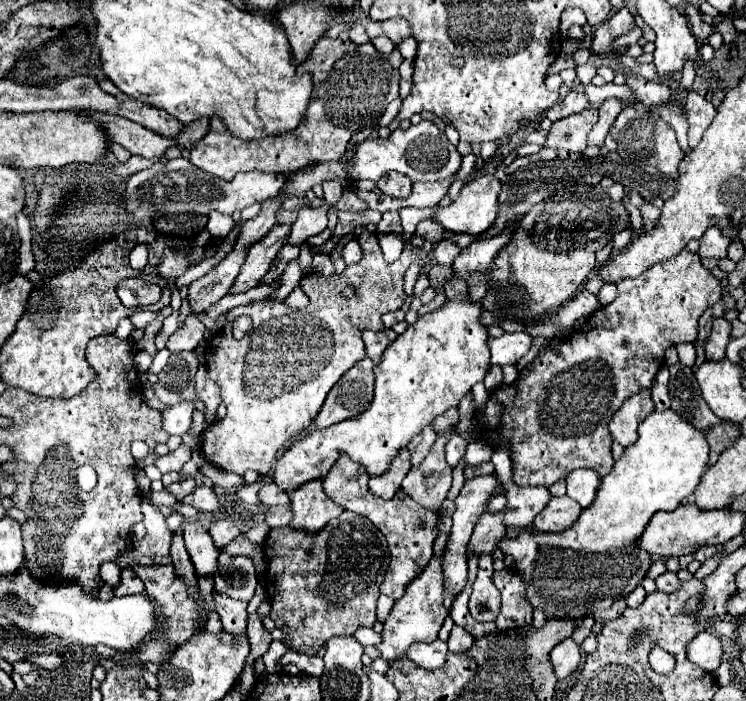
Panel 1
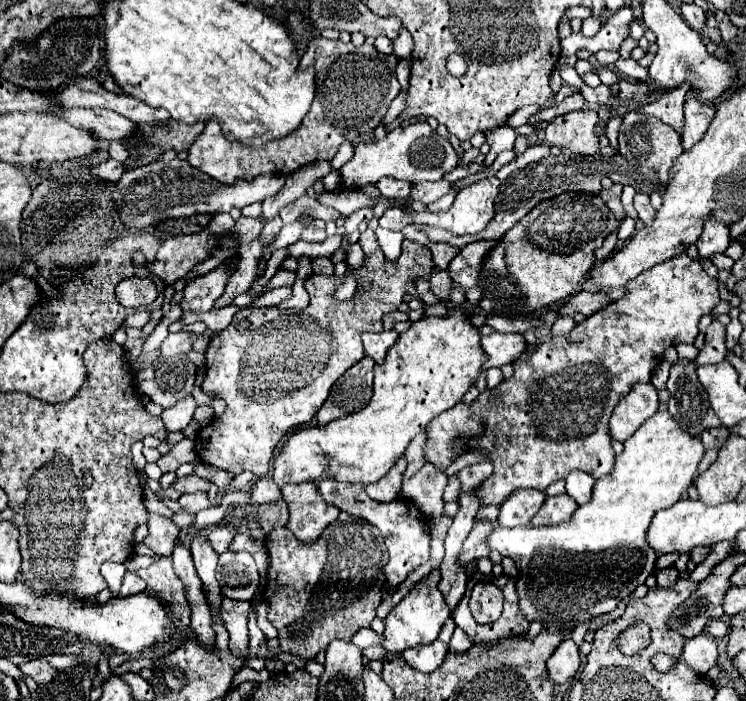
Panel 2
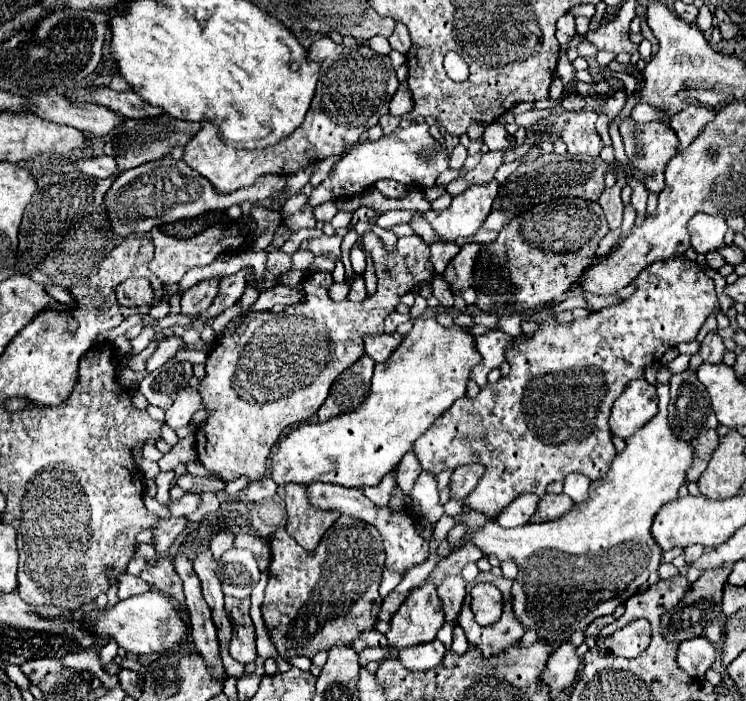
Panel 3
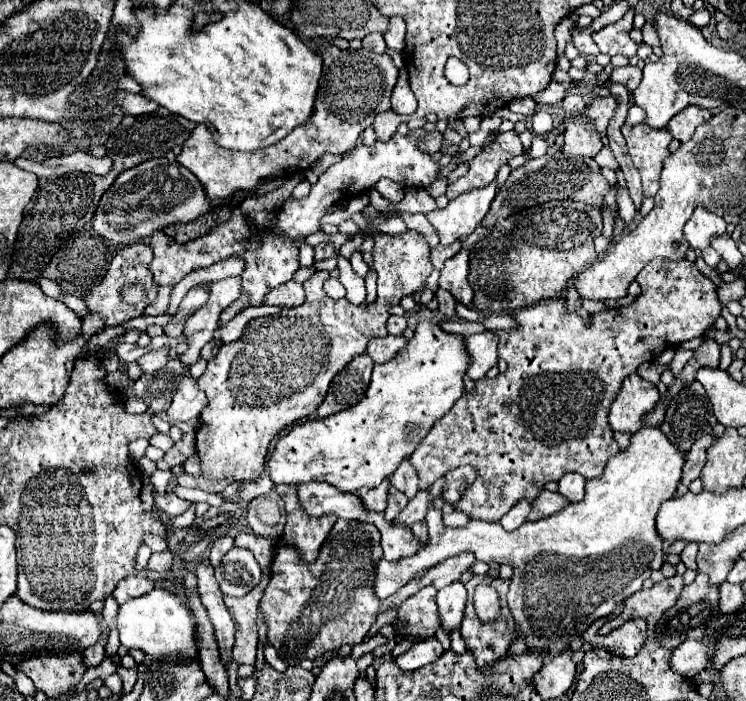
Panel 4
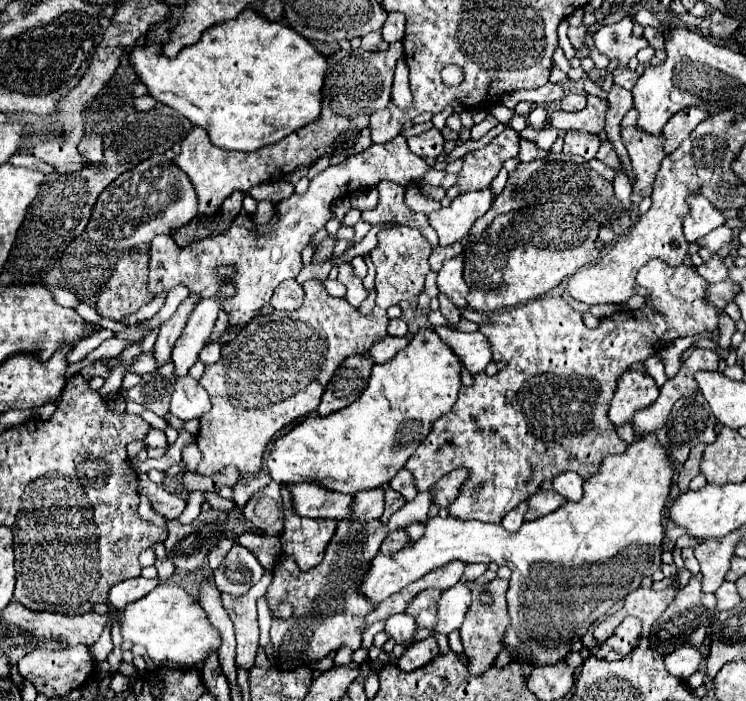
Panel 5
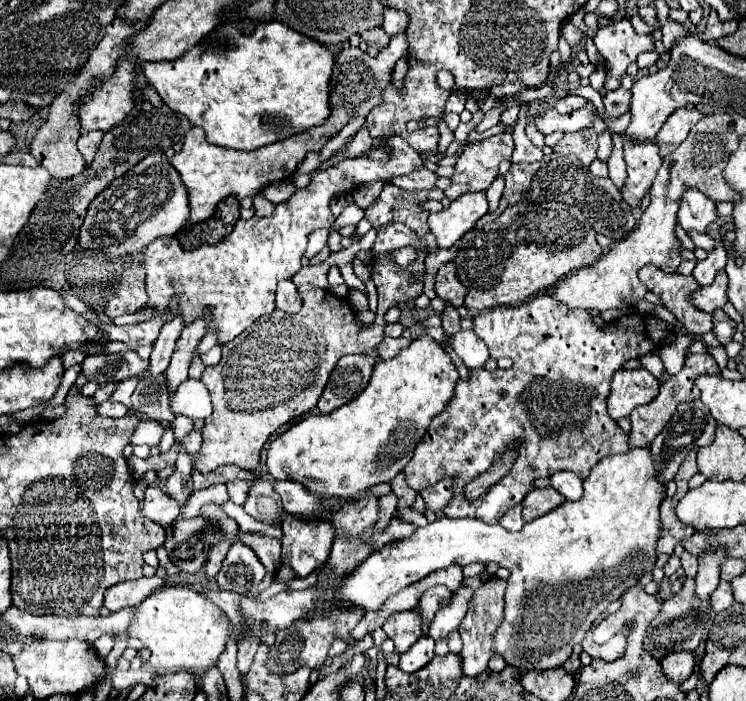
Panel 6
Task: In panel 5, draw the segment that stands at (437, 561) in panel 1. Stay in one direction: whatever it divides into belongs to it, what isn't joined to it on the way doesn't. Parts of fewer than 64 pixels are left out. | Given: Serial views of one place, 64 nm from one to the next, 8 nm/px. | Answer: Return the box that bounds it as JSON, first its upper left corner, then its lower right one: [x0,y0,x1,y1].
[406,590,440,630]

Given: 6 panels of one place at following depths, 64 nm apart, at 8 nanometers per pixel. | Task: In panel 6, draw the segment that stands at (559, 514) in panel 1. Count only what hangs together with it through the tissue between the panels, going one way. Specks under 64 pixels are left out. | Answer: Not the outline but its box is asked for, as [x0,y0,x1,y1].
[522,486,564,522]

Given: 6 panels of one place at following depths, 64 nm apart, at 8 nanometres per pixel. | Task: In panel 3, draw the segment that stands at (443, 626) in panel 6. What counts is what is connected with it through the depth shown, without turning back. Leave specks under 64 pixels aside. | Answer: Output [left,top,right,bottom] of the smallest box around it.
[438,576,466,624]

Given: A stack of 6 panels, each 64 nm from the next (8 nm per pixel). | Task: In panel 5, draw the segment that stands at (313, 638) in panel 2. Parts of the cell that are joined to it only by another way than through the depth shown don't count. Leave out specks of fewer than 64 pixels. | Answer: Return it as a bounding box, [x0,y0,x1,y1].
[268,520,390,670]

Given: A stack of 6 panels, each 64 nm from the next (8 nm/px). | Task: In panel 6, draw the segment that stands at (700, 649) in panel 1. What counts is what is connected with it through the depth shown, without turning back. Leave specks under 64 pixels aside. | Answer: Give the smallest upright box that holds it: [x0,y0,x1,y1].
[660,652,694,684]

